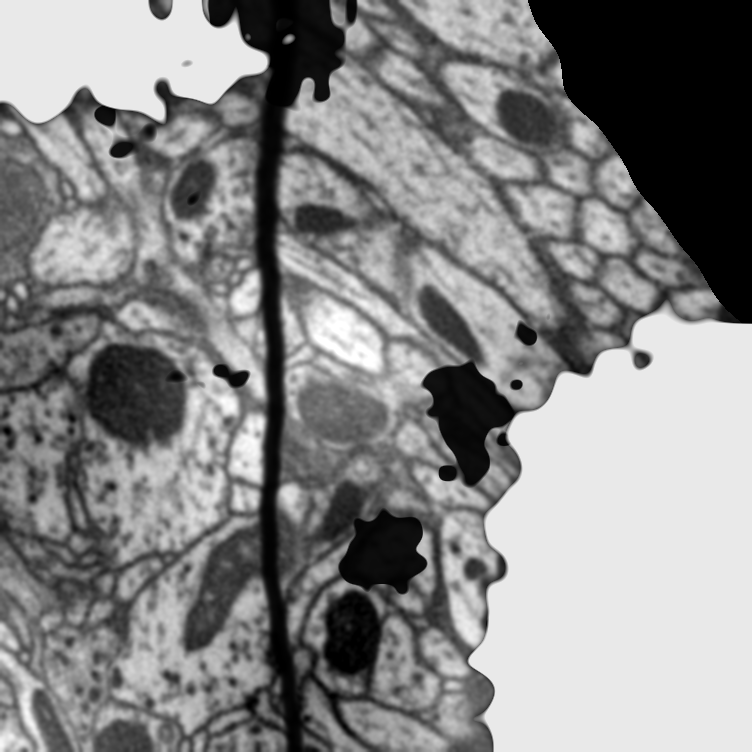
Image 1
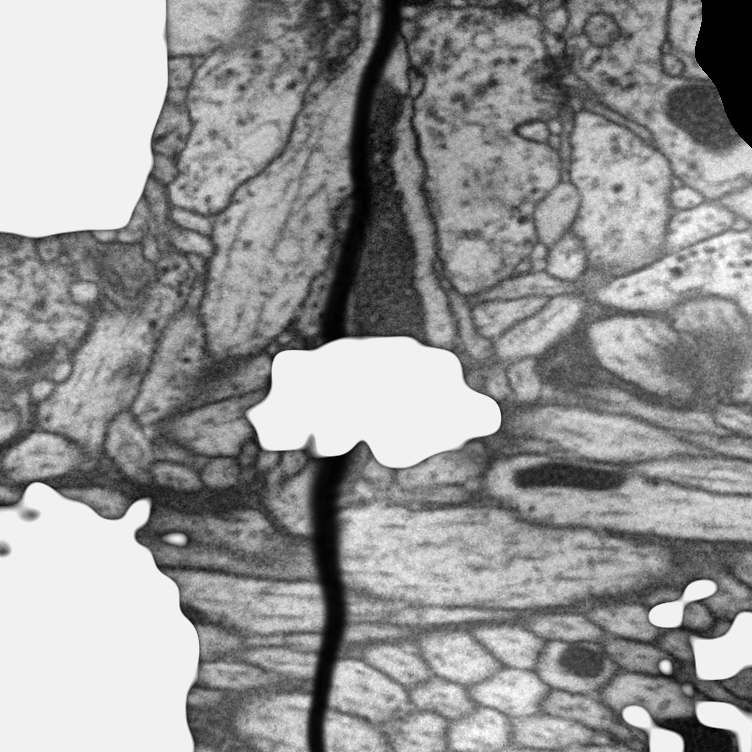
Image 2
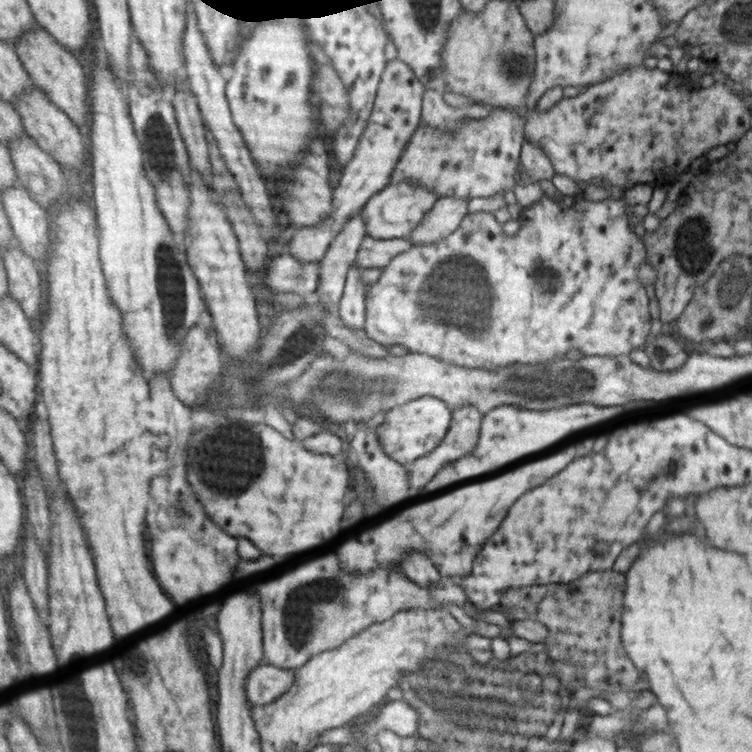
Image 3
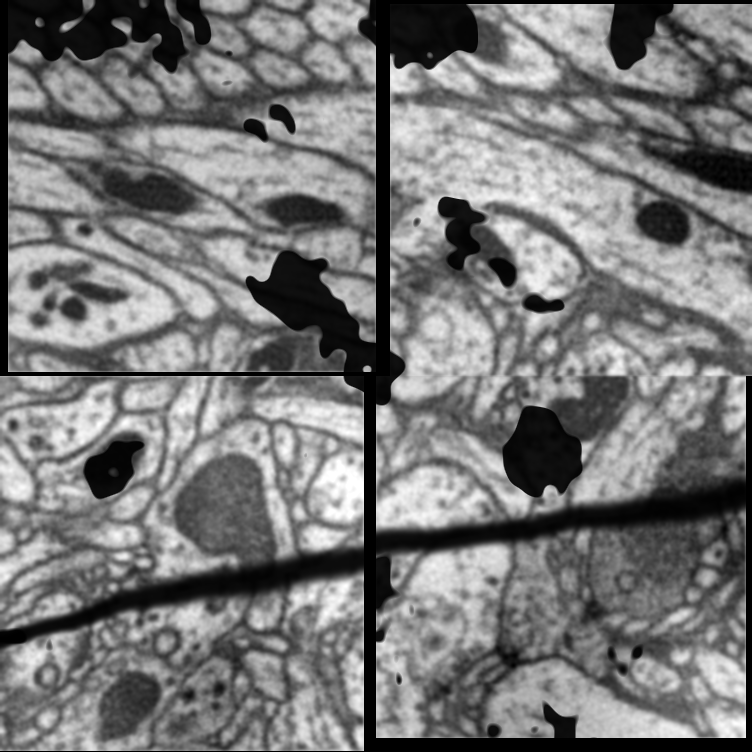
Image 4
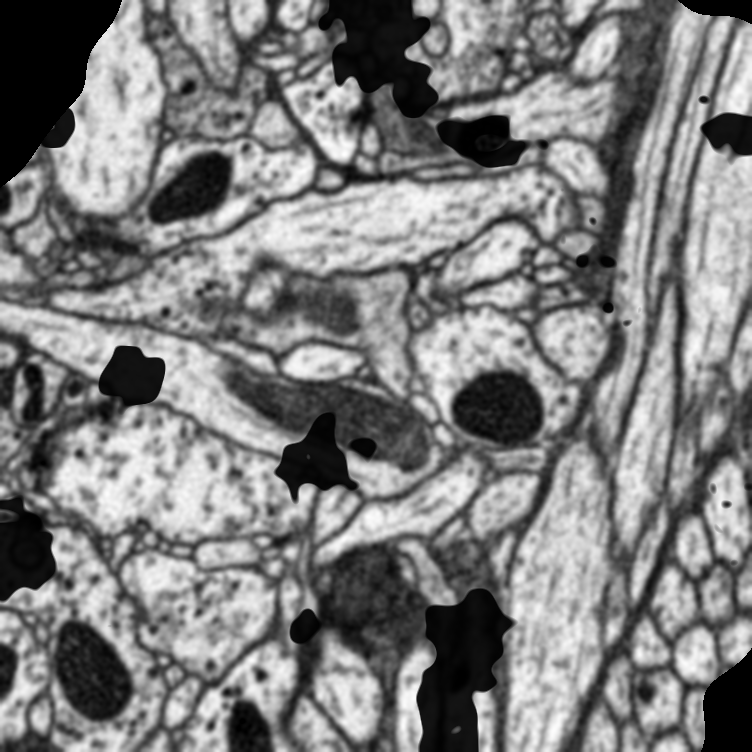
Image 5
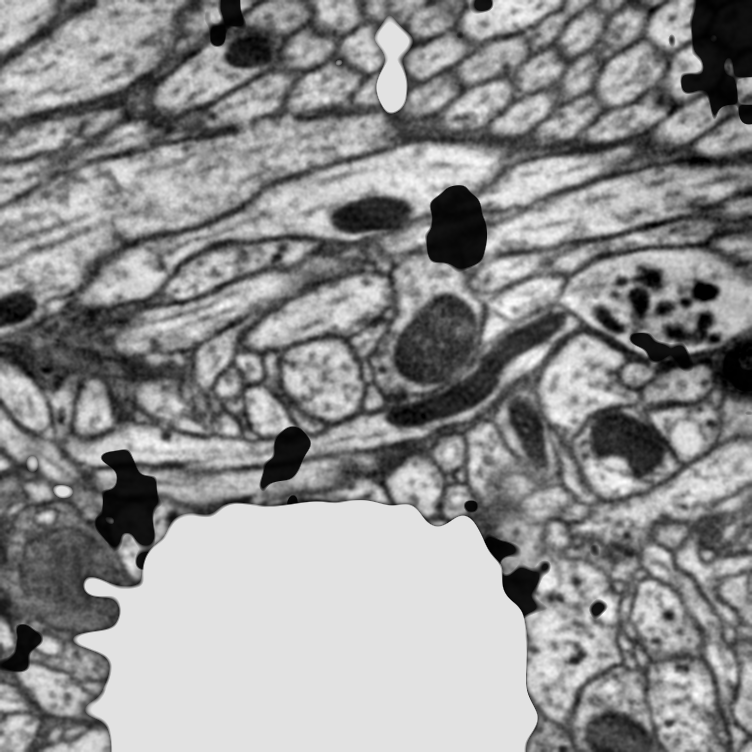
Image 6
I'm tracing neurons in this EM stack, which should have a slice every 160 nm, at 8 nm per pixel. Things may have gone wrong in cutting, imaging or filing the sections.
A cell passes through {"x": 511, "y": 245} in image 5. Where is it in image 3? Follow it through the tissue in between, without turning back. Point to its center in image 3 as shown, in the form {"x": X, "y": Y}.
{"x": 240, "y": 622}

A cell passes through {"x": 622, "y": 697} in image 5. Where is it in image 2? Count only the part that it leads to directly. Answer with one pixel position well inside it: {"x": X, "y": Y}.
{"x": 569, "y": 625}

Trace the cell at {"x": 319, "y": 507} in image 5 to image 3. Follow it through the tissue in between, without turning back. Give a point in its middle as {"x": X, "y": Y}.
{"x": 339, "y": 257}

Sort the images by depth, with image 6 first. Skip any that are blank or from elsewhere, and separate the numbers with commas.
6, 1, 4, 3, 2, 5

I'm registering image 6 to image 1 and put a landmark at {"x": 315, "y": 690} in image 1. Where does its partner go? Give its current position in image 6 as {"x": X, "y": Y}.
{"x": 666, "y": 498}

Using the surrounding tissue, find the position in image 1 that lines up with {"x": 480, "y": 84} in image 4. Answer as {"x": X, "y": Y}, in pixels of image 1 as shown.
{"x": 506, "y": 153}

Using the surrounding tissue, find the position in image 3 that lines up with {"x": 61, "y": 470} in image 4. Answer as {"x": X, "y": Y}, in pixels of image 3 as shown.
{"x": 432, "y": 133}

